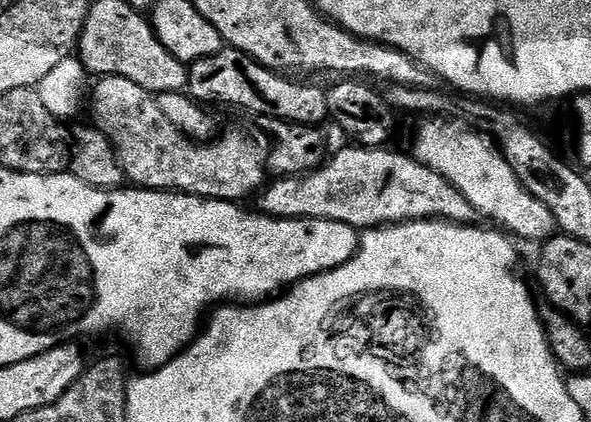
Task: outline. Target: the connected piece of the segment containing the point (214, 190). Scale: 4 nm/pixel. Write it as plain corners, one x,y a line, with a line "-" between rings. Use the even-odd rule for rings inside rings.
115,74
99,77
95,82
98,83
95,86
93,83
92,97
88,102
88,110
90,106
94,113
93,125
104,132
104,136
108,136
118,153
122,170
135,187
144,190
169,190
180,194
194,194
197,198
218,198
221,202
237,203
242,200
238,198
246,198
254,193
257,195
267,185
266,170
268,174
268,167
271,165
270,143
266,135
257,129
223,129
213,140
199,144
180,132
180,128
176,128
176,124
172,124
172,120
168,120
168,116
160,112
157,97
140,88
140,84
132,84
132,80

